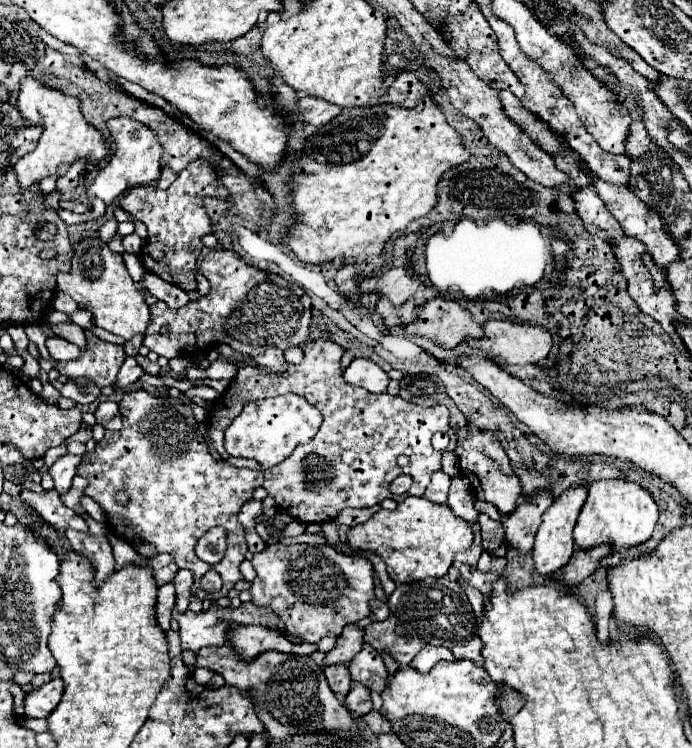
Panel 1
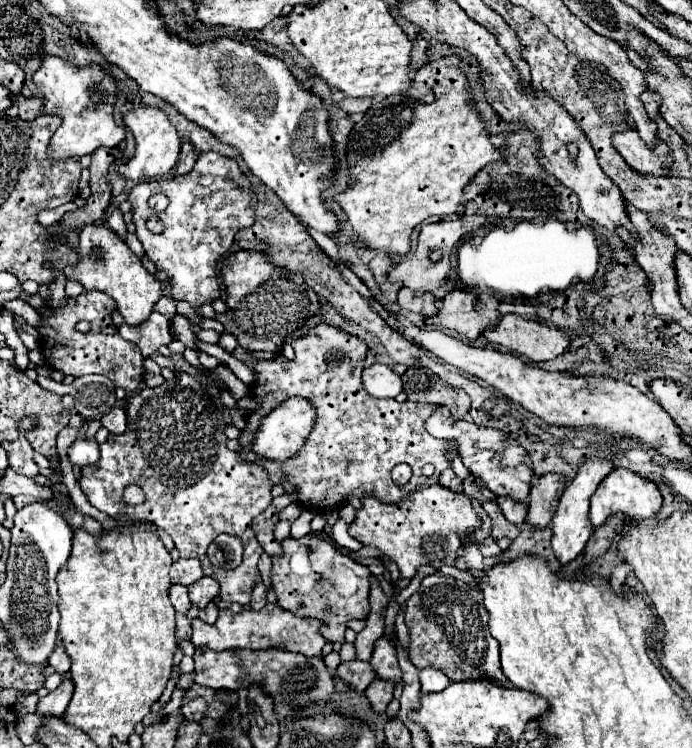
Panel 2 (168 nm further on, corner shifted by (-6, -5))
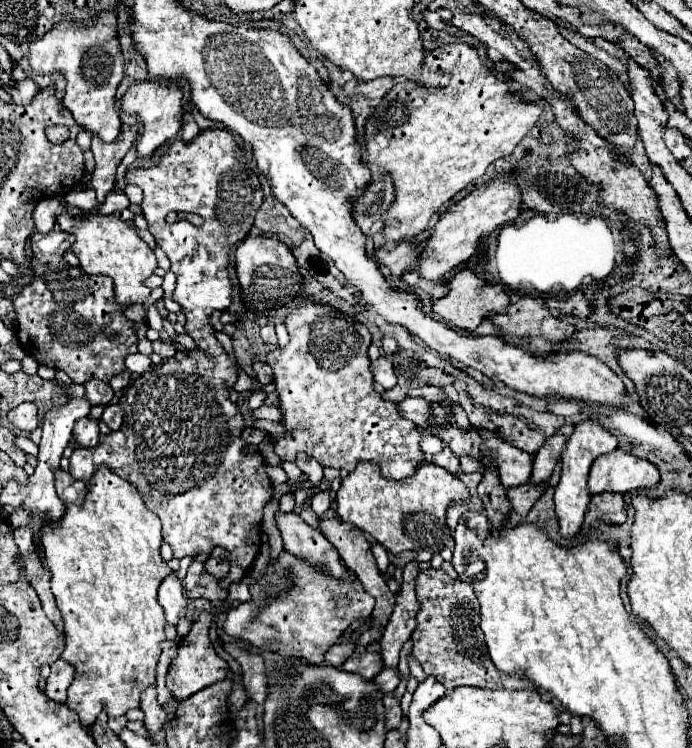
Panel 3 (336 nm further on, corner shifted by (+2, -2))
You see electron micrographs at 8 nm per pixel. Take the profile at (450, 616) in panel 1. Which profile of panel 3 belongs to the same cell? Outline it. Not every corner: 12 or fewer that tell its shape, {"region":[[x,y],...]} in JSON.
{"region":[[420,570],[410,638],[448,692],[534,688],[494,668],[470,584]]}

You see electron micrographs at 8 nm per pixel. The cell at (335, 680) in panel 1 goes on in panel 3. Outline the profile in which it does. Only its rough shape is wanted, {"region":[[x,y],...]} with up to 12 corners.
{"region":[[378,654],[350,656],[340,668],[366,680],[382,670]]}

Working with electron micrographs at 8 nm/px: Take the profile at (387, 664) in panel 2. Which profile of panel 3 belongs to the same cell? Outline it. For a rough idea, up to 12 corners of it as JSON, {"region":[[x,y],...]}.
{"region":[[418,562],[404,568],[392,616],[378,640],[384,668],[396,668],[414,630]]}

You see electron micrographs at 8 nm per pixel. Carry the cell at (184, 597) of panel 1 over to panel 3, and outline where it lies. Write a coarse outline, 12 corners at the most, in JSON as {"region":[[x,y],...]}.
{"region":[[192,562],[184,578],[188,598],[222,602],[228,590],[208,574],[202,562]]}

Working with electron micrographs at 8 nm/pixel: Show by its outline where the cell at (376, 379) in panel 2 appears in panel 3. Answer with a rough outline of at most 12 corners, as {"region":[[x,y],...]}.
{"region":[[386,356],[372,362],[374,382],[386,390],[396,386],[392,362]]}

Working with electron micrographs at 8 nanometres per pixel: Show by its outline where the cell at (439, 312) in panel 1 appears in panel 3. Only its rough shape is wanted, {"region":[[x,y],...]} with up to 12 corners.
{"region":[[472,270],[448,282],[432,312],[460,330],[476,330],[510,300],[500,284]]}

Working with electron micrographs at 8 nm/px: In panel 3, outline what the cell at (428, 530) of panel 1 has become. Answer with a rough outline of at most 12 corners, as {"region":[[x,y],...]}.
{"region":[[362,462],[336,514],[394,556],[454,548],[468,488],[436,464],[386,480]]}

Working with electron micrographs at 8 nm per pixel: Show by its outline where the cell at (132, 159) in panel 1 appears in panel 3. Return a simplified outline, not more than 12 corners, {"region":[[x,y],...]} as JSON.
{"region":[[164,82],[128,88],[120,110],[142,126],[148,160],[182,124],[182,92]]}

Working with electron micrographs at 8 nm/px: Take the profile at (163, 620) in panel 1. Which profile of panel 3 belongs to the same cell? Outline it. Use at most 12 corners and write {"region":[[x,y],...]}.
{"region":[[168,574],[158,590],[166,622],[176,626],[188,610],[182,584]]}

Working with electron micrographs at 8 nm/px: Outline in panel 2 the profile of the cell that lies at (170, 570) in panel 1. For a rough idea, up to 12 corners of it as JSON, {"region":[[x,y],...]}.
{"region":[[178,559],[172,565],[172,583],[192,585],[202,579],[198,559]]}

